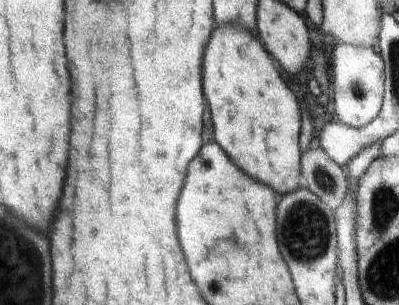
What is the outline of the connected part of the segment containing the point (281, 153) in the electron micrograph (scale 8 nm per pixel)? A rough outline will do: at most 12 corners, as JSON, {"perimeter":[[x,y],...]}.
{"perimeter":[[254,33],[206,55],[214,139],[280,195],[300,179],[300,107]]}

